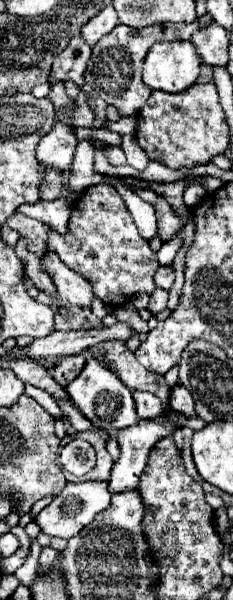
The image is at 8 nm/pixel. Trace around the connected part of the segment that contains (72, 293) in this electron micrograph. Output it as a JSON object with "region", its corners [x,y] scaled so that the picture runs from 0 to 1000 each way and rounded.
{"region":[[[189,427],[189,443],[240,473],[249,493],[266,493],[300,507],[326,507],[352,513],[395,510],[412,490],[395,483],[395,473],[378,467],[361,467],[361,460],[335,460],[335,453],[300,450],[232,427]]]}

